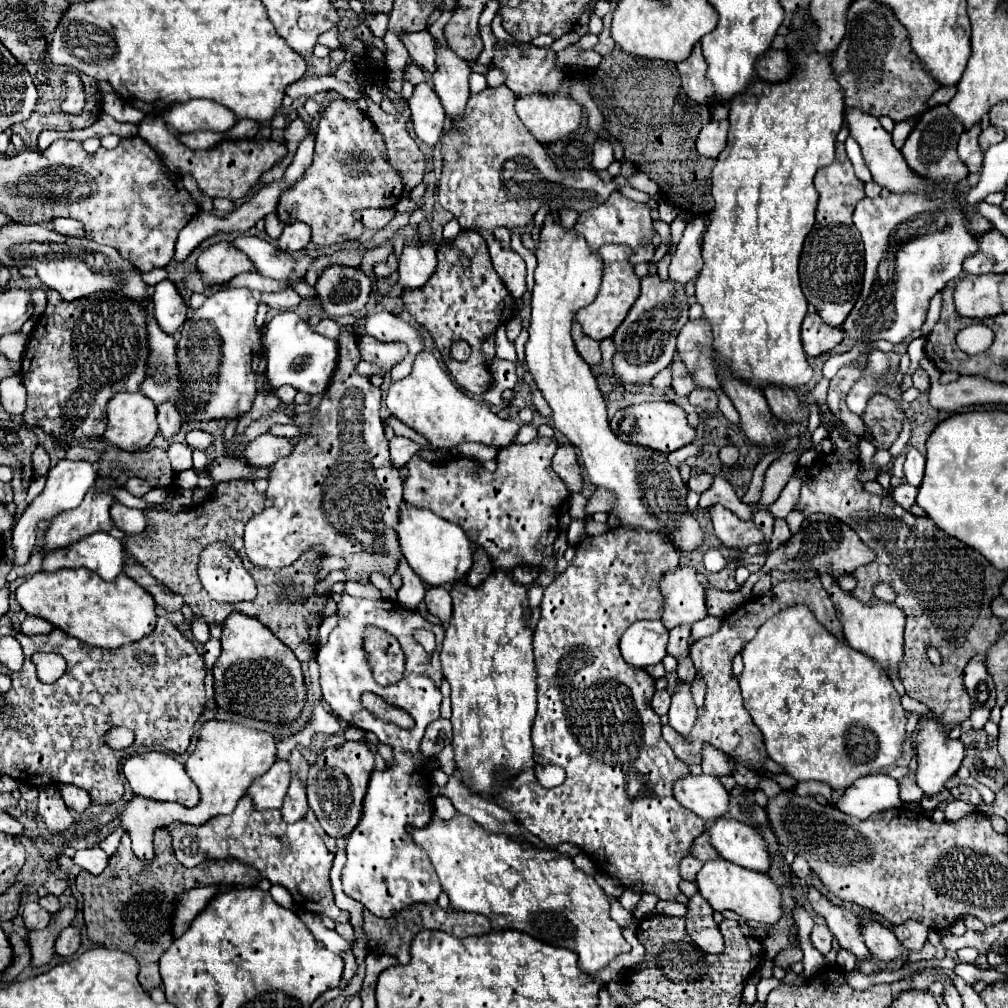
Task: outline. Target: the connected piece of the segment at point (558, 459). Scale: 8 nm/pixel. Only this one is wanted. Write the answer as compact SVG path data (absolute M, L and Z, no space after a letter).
M572 444L558 448L558 452L554 454L554 460L552 460L552 468L564 480L564 484L570 490L570 494L582 492L582 488L584 488L582 472L580 472L580 464L578 464L576 450L574 450Z

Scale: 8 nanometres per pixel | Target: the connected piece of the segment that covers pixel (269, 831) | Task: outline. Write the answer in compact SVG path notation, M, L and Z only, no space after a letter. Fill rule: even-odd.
M244 796L230 816L216 816L202 826L176 822L168 826L168 832L174 838L176 858L186 868L194 868L208 858L238 858L254 866L262 874L262 878L288 888L298 908L314 914L326 914L336 924L348 922L350 918L348 912L340 910L334 904L334 894L330 888L330 868L334 862L334 854L326 848L324 840L306 820L286 824L278 810L258 812L256 808L252 808L250 796Z

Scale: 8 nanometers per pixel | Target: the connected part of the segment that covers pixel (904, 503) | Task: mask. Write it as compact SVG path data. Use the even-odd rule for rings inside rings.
M904 482L904 484L900 484L900 486L894 488L892 498L894 498L894 502L900 504L904 510L914 512L916 516L926 516L926 512L916 504L916 494L918 494L918 488Z

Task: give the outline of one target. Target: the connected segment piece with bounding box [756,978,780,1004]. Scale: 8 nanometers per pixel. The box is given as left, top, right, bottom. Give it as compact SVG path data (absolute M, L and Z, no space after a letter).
M762 978L760 982L758 982L758 986L756 986L756 990L758 990L758 1002L766 1002L766 998L768 998L768 994L770 994L770 990L774 990L780 984L780 980L776 978Z

